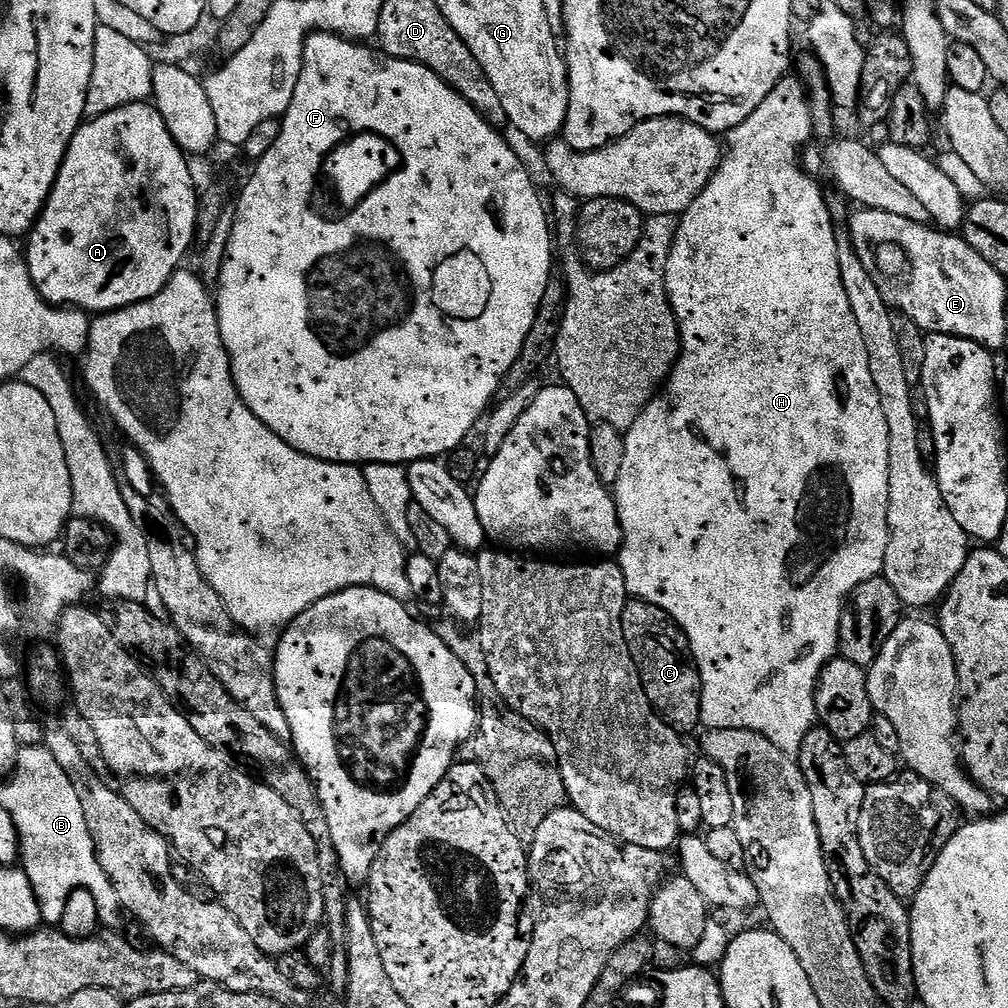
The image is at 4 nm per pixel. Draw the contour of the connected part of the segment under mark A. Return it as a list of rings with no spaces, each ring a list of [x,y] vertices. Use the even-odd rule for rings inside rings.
[[[155,103],[127,104],[118,110],[110,110],[101,116],[93,116],[85,119],[80,128],[74,134],[70,146],[64,155],[62,166],[56,175],[54,186],[50,190],[44,209],[40,211],[40,217],[36,219],[36,225],[27,233],[28,273],[36,287],[36,293],[53,306],[67,306],[78,308],[89,314],[103,314],[117,312],[119,308],[125,308],[131,304],[137,304],[143,300],[154,298],[170,282],[170,278],[181,267],[184,255],[188,247],[193,247],[196,239],[196,201],[198,199],[198,187],[192,181],[192,168],[188,165],[189,157],[174,142],[162,114],[156,108]]]

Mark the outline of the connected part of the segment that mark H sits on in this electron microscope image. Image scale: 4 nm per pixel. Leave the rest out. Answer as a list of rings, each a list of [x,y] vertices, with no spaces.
[[[789,74],[789,75],[787,75],[787,76],[784,76],[784,77],[783,77],[783,78],[782,78],[782,79],[781,79],[781,80],[780,80],[780,81],[779,81],[779,82],[778,82],[778,86],[774,86],[774,90],[770,90],[770,94],[766,94],[766,99],[765,99],[765,100],[764,100],[764,101],[762,101],[762,106],[758,106],[758,110],[754,110],[754,114],[750,114],[750,118],[746,118],[746,122],[742,122],[742,123],[741,123],[741,124],[739,124],[739,125],[738,125],[738,126],[734,126],[734,127],[733,127],[733,128],[732,128],[732,129],[731,129],[731,130],[729,130],[729,132],[728,132],[728,133],[727,133],[727,134],[726,134],[726,151],[725,151],[725,152],[724,152],[724,153],[723,153],[723,156],[722,156],[722,159],[721,159],[721,161],[720,161],[720,164],[719,164],[719,165],[718,165],[718,166],[717,166],[717,167],[716,167],[716,173],[715,173],[715,174],[714,174],[714,175],[713,175],[713,176],[712,176],[712,177],[711,177],[711,178],[710,178],[710,182],[709,182],[709,183],[708,183],[708,185],[707,185],[707,186],[705,186],[705,187],[704,187],[704,189],[703,189],[703,190],[702,190],[702,194],[698,194],[698,198],[694,198],[694,202],[693,202],[693,203],[692,203],[692,204],[691,204],[691,206],[690,206],[690,207],[688,207],[688,209],[686,209],[686,210],[685,210],[685,211],[684,211],[684,213],[682,213],[682,215],[681,215],[681,216],[680,216],[680,217],[679,217],[679,221],[680,221],[680,225],[679,225],[679,226],[678,226],[678,234],[677,234],[677,235],[676,235],[676,237],[675,237],[675,238],[674,238],[674,246],[673,246],[673,247],[672,247],[672,249],[671,249],[671,250],[670,250],[670,258],[669,258],[669,259],[668,259],[668,261],[667,261],[667,262],[666,262],[666,290],[667,290],[667,291],[668,291],[668,297],[669,297],[669,298],[670,298],[670,306],[671,306],[671,307],[672,307],[672,309],[673,309],[673,310],[674,310],[674,314],[675,314],[675,315],[676,315],[676,325],[677,325],[677,326],[679,326],[679,327],[680,327],[680,357],[678,357],[678,358],[677,358],[677,359],[676,359],[676,367],[675,367],[675,368],[673,368],[673,370],[672,370],[672,374],[671,374],[671,376],[669,376],[669,377],[668,377],[668,379],[667,379],[667,381],[666,381],[666,392],[667,392],[667,388],[668,388],[668,400],[663,400],[663,398],[657,398],[657,399],[654,399],[654,400],[651,400],[651,402],[649,402],[649,404],[648,404],[648,405],[647,405],[647,406],[646,406],[646,410],[642,410],[642,414],[638,414],[638,422],[634,422],[634,426],[630,426],[630,427],[629,427],[629,428],[628,428],[628,431],[627,431],[627,432],[625,432],[625,433],[624,433],[624,445],[625,445],[625,446],[626,446],[626,454],[625,454],[625,456],[624,456],[624,457],[622,457],[622,474],[618,474],[618,482],[617,482],[617,483],[616,483],[616,485],[615,485],[615,486],[614,486],[614,495],[615,495],[615,498],[616,498],[616,509],[617,509],[617,510],[618,510],[618,514],[619,514],[619,515],[620,515],[620,525],[621,525],[621,526],[622,526],[622,534],[623,534],[623,535],[624,535],[624,547],[623,547],[623,548],[621,548],[621,549],[620,549],[620,551],[619,551],[619,553],[618,553],[618,563],[619,563],[619,565],[620,565],[620,569],[621,569],[621,570],[622,570],[622,574],[623,574],[623,575],[624,575],[624,577],[625,577],[625,578],[626,578],[626,590],[627,590],[627,591],[628,591],[628,595],[629,595],[629,597],[632,597],[632,598],[635,598],[635,599],[637,599],[637,600],[645,600],[645,601],[646,601],[646,602],[650,602],[650,603],[651,603],[651,604],[653,604],[653,605],[654,605],[654,606],[658,606],[658,607],[659,607],[659,608],[661,608],[661,609],[662,609],[662,610],[666,610],[666,614],[670,614],[670,618],[671,618],[671,619],[672,619],[672,621],[674,621],[674,623],[675,623],[675,624],[676,624],[676,625],[678,625],[678,626],[679,626],[679,628],[680,628],[680,629],[682,629],[682,631],[683,631],[683,632],[684,632],[684,633],[685,633],[685,634],[686,634],[686,638],[687,638],[687,639],[688,639],[688,645],[689,645],[689,646],[690,646],[690,650],[691,650],[691,651],[692,651],[692,657],[693,657],[693,658],[694,658],[694,659],[696,659],[696,668],[697,668],[697,670],[698,670],[698,671],[699,671],[699,672],[700,672],[700,681],[701,681],[701,682],[702,682],[702,710],[701,710],[701,711],[700,711],[700,722],[701,722],[701,725],[703,725],[703,727],[704,727],[704,728],[705,728],[705,729],[710,729],[710,728],[741,728],[741,729],[742,729],[742,730],[754,730],[754,731],[755,731],[755,732],[757,732],[757,733],[758,733],[758,734],[762,734],[762,735],[763,735],[763,736],[765,736],[765,737],[766,737],[766,738],[770,738],[770,742],[774,742],[774,746],[778,746],[778,747],[779,747],[779,748],[781,748],[781,749],[782,749],[782,750],[783,750],[783,752],[787,752],[787,753],[789,753],[789,754],[796,754],[796,753],[799,753],[799,750],[800,750],[800,747],[801,747],[801,746],[802,746],[802,742],[803,742],[803,741],[804,741],[804,739],[805,739],[805,738],[806,738],[806,734],[807,734],[807,733],[808,733],[808,731],[809,731],[809,730],[810,730],[810,729],[812,729],[812,727],[814,727],[814,725],[815,725],[815,724],[816,724],[816,723],[817,723],[817,720],[818,720],[818,717],[817,717],[817,715],[816,715],[816,683],[818,683],[818,681],[819,681],[819,680],[820,680],[820,671],[822,671],[822,669],[823,669],[823,668],[825,668],[825,666],[826,666],[826,665],[827,665],[827,664],[828,664],[828,663],[829,663],[829,662],[831,662],[831,660],[832,660],[832,659],[834,659],[834,657],[835,657],[835,656],[836,656],[836,655],[837,655],[837,652],[838,652],[838,649],[839,649],[839,646],[840,646],[840,619],[841,619],[841,618],[842,618],[842,614],[843,614],[843,613],[844,613],[844,606],[845,606],[845,603],[846,603],[846,601],[847,601],[847,599],[848,599],[848,597],[849,597],[849,596],[851,596],[851,595],[852,595],[852,591],[853,591],[853,590],[854,590],[854,589],[855,589],[855,588],[856,588],[856,587],[858,587],[858,585],[859,585],[859,584],[861,584],[861,583],[862,583],[862,582],[866,582],[866,581],[867,581],[867,580],[869,580],[869,579],[870,579],[870,578],[874,578],[874,577],[875,577],[875,576],[879,576],[879,575],[881,575],[881,573],[883,573],[883,570],[884,570],[884,559],[885,559],[885,558],[886,558],[886,546],[887,546],[887,545],[888,545],[888,499],[889,499],[889,498],[890,498],[890,433],[889,433],[889,432],[888,432],[888,431],[886,431],[886,417],[885,417],[885,416],[884,416],[884,415],[882,415],[882,406],[881,406],[881,405],[880,405],[880,403],[879,403],[879,402],[878,402],[878,390],[877,390],[877,389],[876,389],[876,387],[875,387],[875,386],[874,386],[874,378],[873,378],[873,376],[872,376],[872,375],[871,375],[871,374],[870,374],[870,358],[866,358],[866,345],[865,345],[865,344],[863,344],[863,343],[862,343],[862,333],[861,333],[861,332],[859,332],[859,331],[858,331],[858,321],[857,321],[857,320],[856,320],[856,319],[855,319],[855,318],[854,318],[854,310],[850,310],[850,298],[846,298],[846,286],[842,286],[842,270],[841,270],[841,269],[840,269],[840,267],[839,267],[839,266],[838,266],[838,233],[836,233],[836,228],[837,228],[837,225],[836,225],[836,224],[835,224],[835,223],[834,223],[834,221],[833,221],[833,218],[832,218],[832,215],[831,215],[831,214],[830,214],[830,210],[829,210],[829,209],[828,209],[828,202],[827,202],[827,199],[826,199],[826,192],[823,192],[823,190],[822,190],[822,189],[820,189],[820,188],[819,188],[819,186],[818,186],[818,185],[816,185],[816,184],[815,184],[815,182],[814,182],[814,181],[812,181],[812,180],[815,180],[815,179],[813,179],[813,177],[812,177],[812,176],[811,176],[811,175],[809,175],[809,173],[808,173],[808,172],[807,172],[807,171],[805,171],[805,169],[804,169],[804,168],[803,168],[803,167],[802,167],[802,164],[801,164],[801,161],[800,161],[800,160],[799,160],[799,159],[798,159],[798,152],[797,152],[797,156],[796,156],[796,148],[800,148],[800,147],[801,147],[801,148],[800,148],[800,149],[803,149],[803,148],[804,148],[804,147],[805,147],[805,145],[807,145],[807,144],[808,144],[808,143],[809,143],[809,141],[808,141],[808,142],[807,142],[807,140],[808,140],[808,139],[810,139],[810,138],[811,138],[811,139],[813,139],[813,136],[814,136],[814,133],[813,133],[813,130],[812,130],[812,107],[810,107],[810,105],[808,105],[808,93],[807,93],[807,91],[806,91],[806,89],[805,89],[805,87],[804,87],[804,83],[802,83],[802,81],[800,81],[800,77],[799,77],[799,76],[797,76],[797,75],[795,75],[795,74]]]

